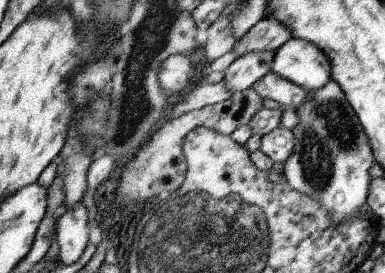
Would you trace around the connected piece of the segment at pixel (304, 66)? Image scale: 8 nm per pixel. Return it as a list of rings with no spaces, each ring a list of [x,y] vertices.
[[[295,37],[274,52],[272,71],[309,91],[321,88],[332,78],[329,59],[322,50]]]

